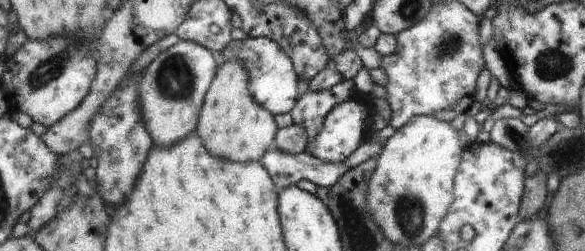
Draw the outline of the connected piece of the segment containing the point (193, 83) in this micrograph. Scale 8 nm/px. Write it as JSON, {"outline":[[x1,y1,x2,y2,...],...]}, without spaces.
{"outline":[[179,40,149,63,141,73,138,97,144,127,151,138,156,137,156,145,172,145,196,129,204,97,217,71,212,51,190,40]]}

